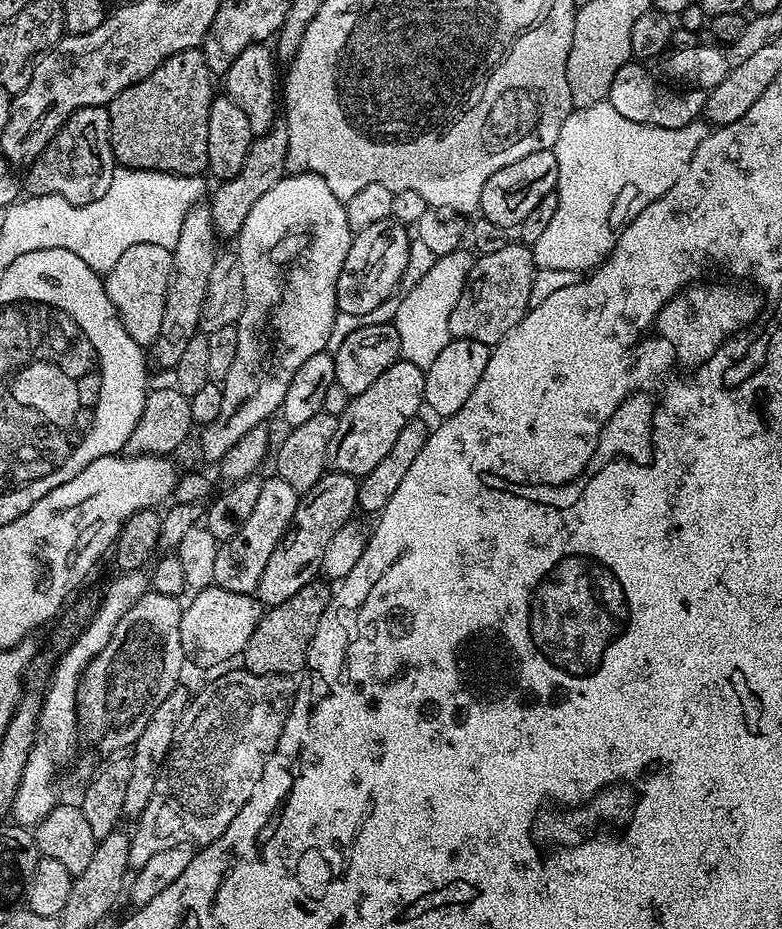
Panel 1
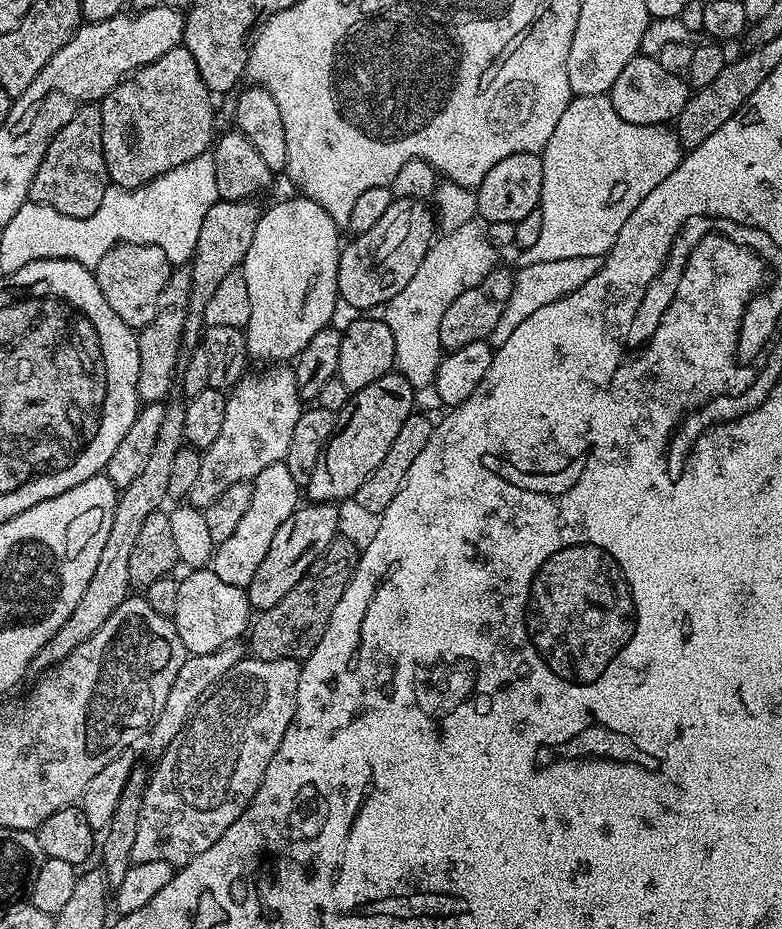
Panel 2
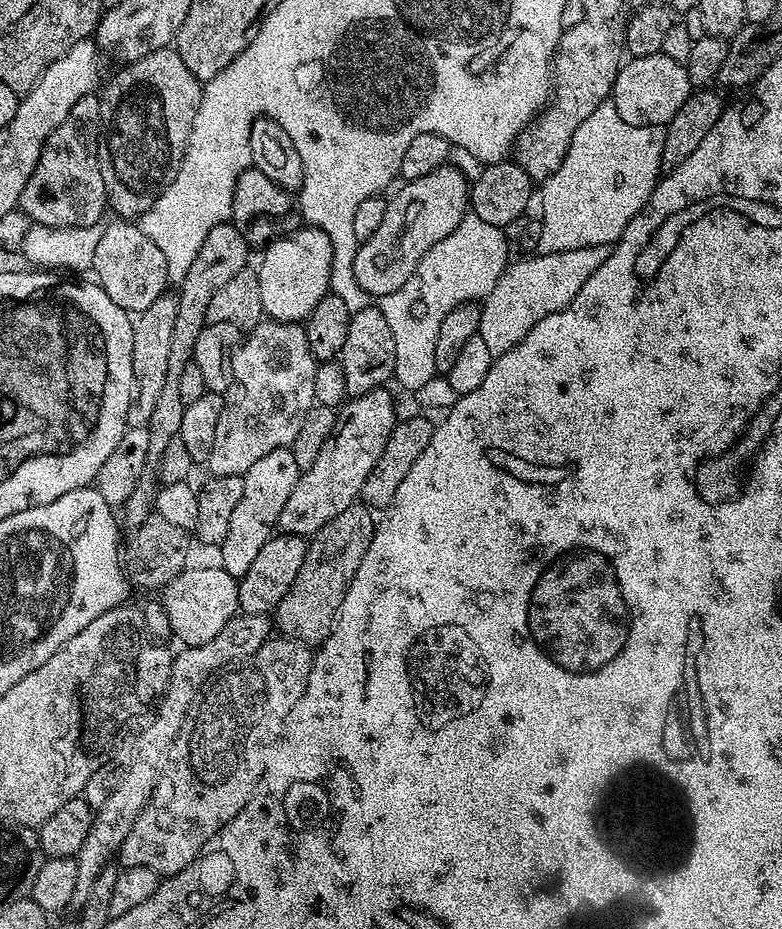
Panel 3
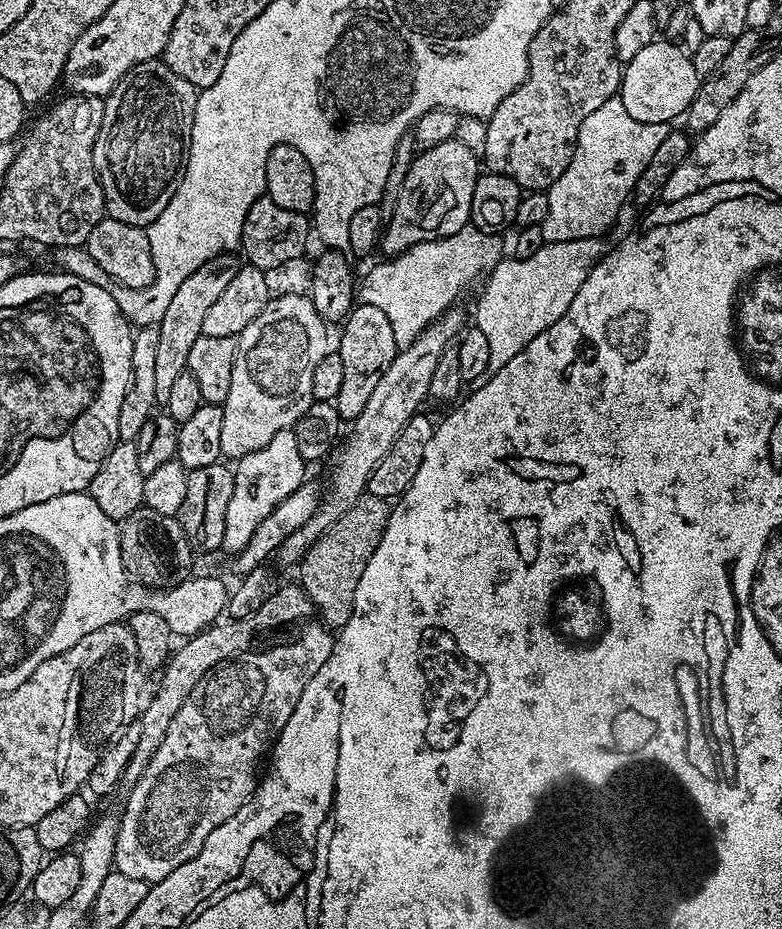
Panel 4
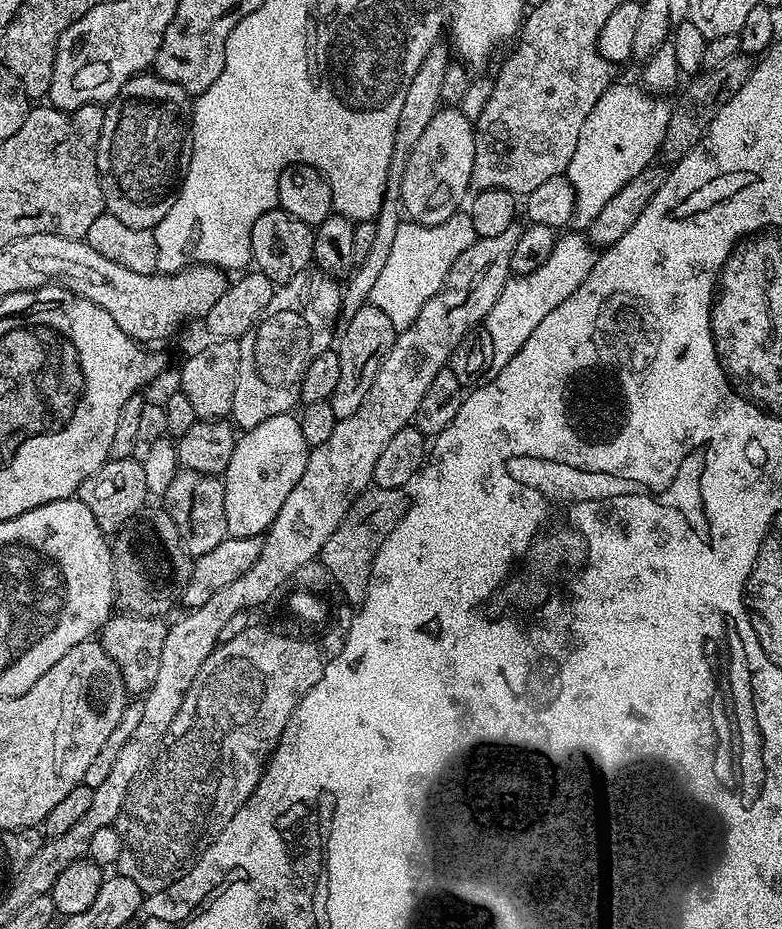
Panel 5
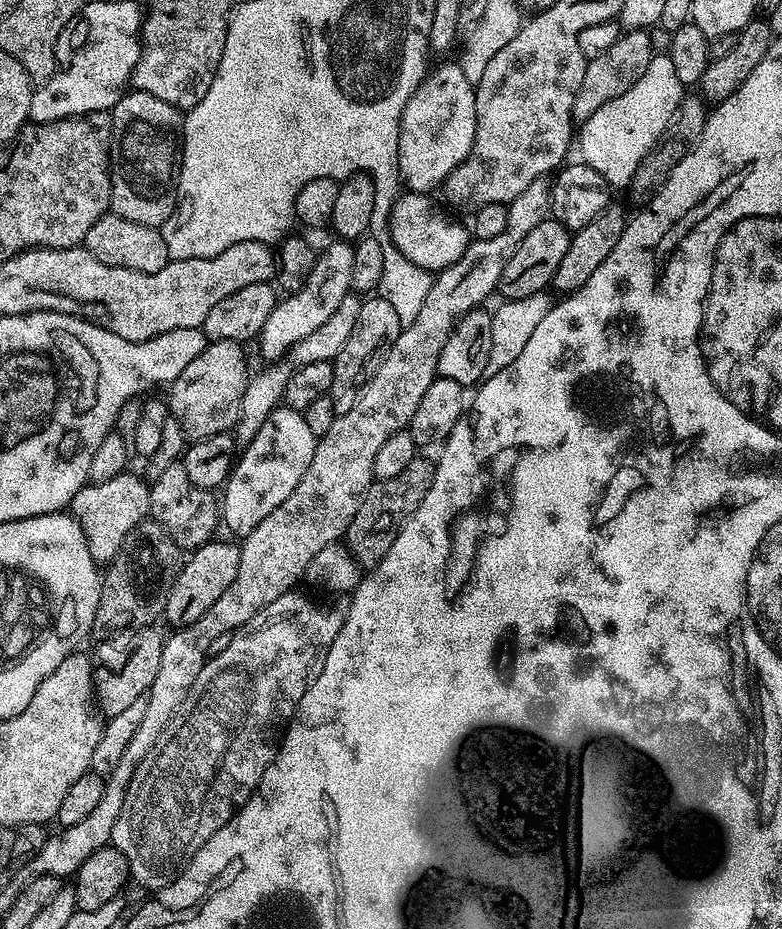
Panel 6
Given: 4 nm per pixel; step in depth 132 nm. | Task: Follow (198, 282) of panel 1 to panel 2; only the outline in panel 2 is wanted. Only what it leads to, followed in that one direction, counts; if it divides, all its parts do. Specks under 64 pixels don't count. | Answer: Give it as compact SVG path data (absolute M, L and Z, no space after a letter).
M184 266L173 267L166 286L162 286L162 294L158 298L160 308L156 311L154 322L139 329L136 337L138 342L138 386L136 393L140 395L144 404L158 404L167 401L173 395L174 385L178 380L178 367L182 360L182 334L186 326L191 285L191 271Z

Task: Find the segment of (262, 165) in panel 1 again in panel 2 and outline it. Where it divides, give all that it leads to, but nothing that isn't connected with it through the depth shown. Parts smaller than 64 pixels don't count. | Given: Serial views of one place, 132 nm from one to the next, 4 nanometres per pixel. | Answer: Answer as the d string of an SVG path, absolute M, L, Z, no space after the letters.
M251 199L246 200L217 200L214 206L206 213L202 222L202 230L198 230L196 253L190 261L192 285L190 286L190 302L186 314L186 326L182 334L182 349L185 353L201 347L202 337L206 331L204 315L206 305L214 290L226 278L226 274L237 271L246 258L246 250L250 250L250 242L254 242L254 230L260 221L261 205L252 204Z

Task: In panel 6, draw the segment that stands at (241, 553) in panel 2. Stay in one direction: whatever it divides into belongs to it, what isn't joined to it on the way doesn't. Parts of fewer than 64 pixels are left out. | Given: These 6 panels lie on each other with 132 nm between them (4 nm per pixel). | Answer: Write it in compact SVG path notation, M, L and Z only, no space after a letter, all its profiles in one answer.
M277 406L262 422L262 428L258 434L248 444L243 445L242 451L237 455L236 463L232 466L232 472L228 475L222 492L228 497L219 501L220 515L222 517L223 527L228 527L233 532L231 535L236 538L243 538L262 522L262 518L267 518L269 514L274 514L290 494L294 494L294 486L302 482L302 474L310 467L310 458L314 458L317 437L310 434L310 426L306 426L306 418L302 412L295 412L294 409L287 406Z

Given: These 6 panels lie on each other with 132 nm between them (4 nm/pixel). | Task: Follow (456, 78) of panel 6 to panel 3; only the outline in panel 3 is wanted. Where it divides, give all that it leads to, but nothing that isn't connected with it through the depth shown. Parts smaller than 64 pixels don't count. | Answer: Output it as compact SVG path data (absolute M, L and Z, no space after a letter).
M445 166L426 174L426 178L407 181L390 196L386 206L386 215L382 217L382 223L378 230L370 234L370 238L363 241L357 247L356 257L352 263L352 279L355 287L364 292L369 292L373 298L379 298L386 294L394 294L416 273L418 262L446 234L450 234L462 222L470 208L470 181L453 166Z

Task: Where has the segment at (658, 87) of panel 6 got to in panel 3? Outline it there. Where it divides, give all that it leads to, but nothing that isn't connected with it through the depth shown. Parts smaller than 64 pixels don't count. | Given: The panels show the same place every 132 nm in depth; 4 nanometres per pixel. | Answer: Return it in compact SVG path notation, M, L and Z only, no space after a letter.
M611 99L602 101L598 110L574 130L562 166L539 185L540 237L536 252L562 254L586 246L615 244L629 222L648 205L648 199L660 183L665 146L663 127L622 122L622 114L618 114Z

